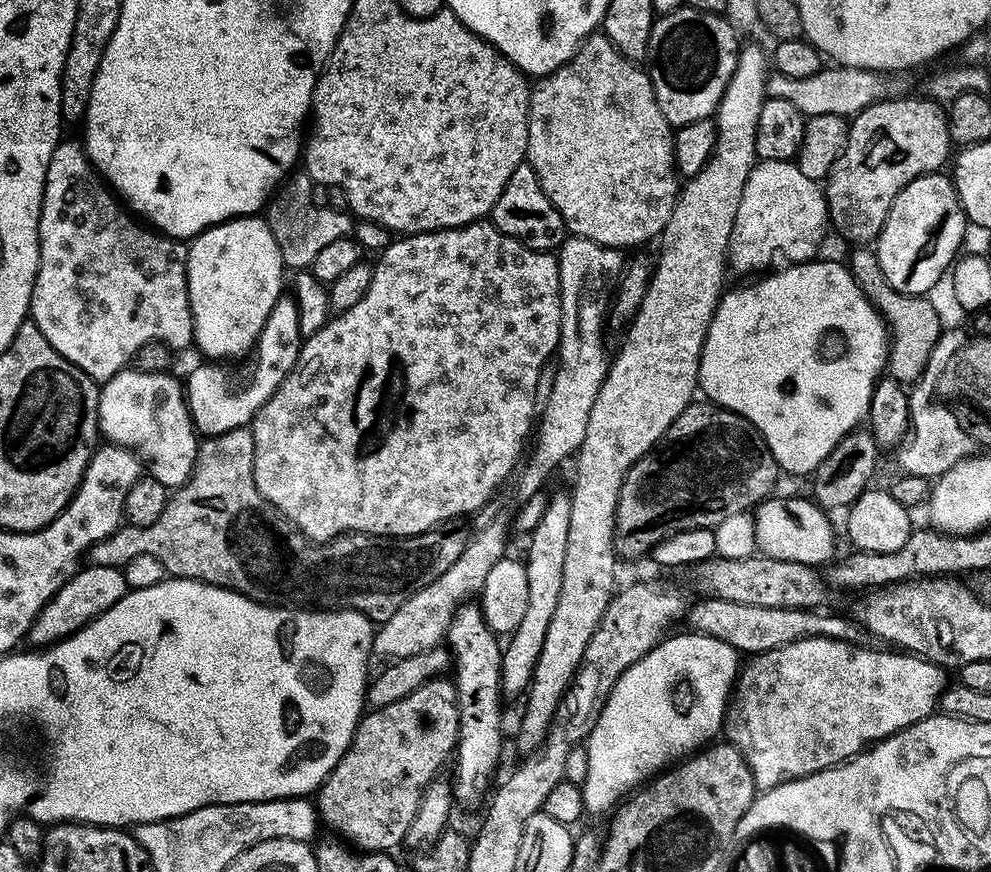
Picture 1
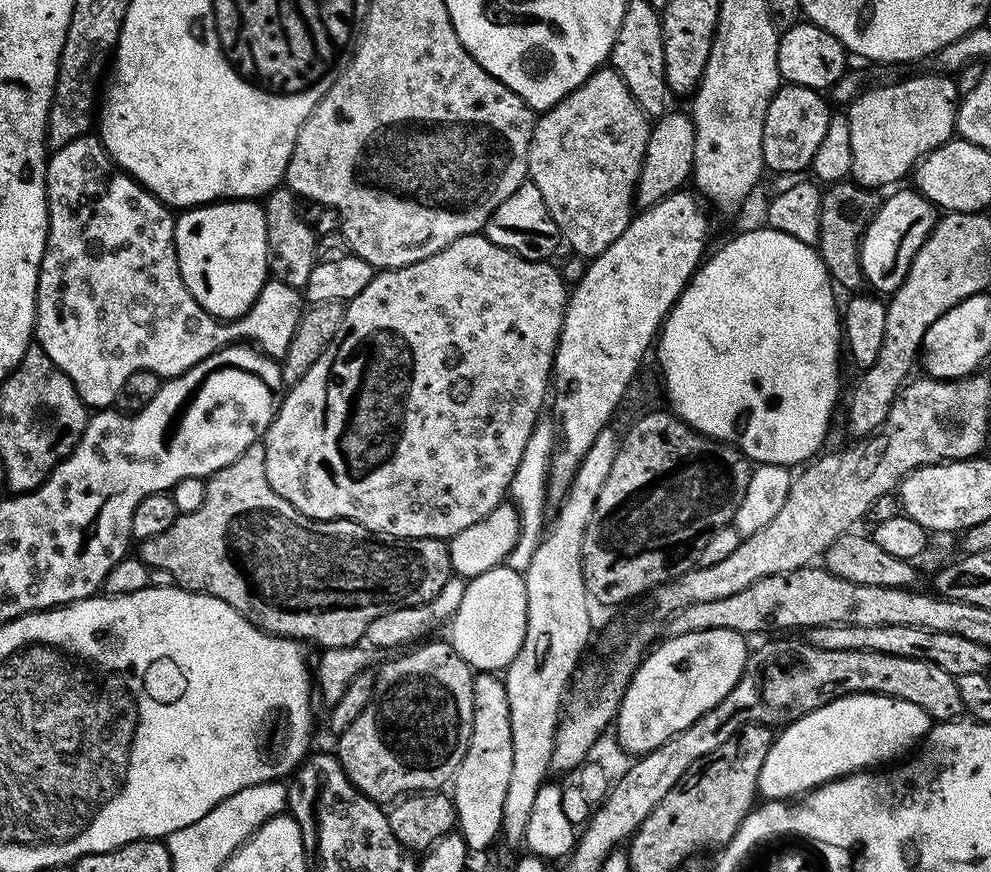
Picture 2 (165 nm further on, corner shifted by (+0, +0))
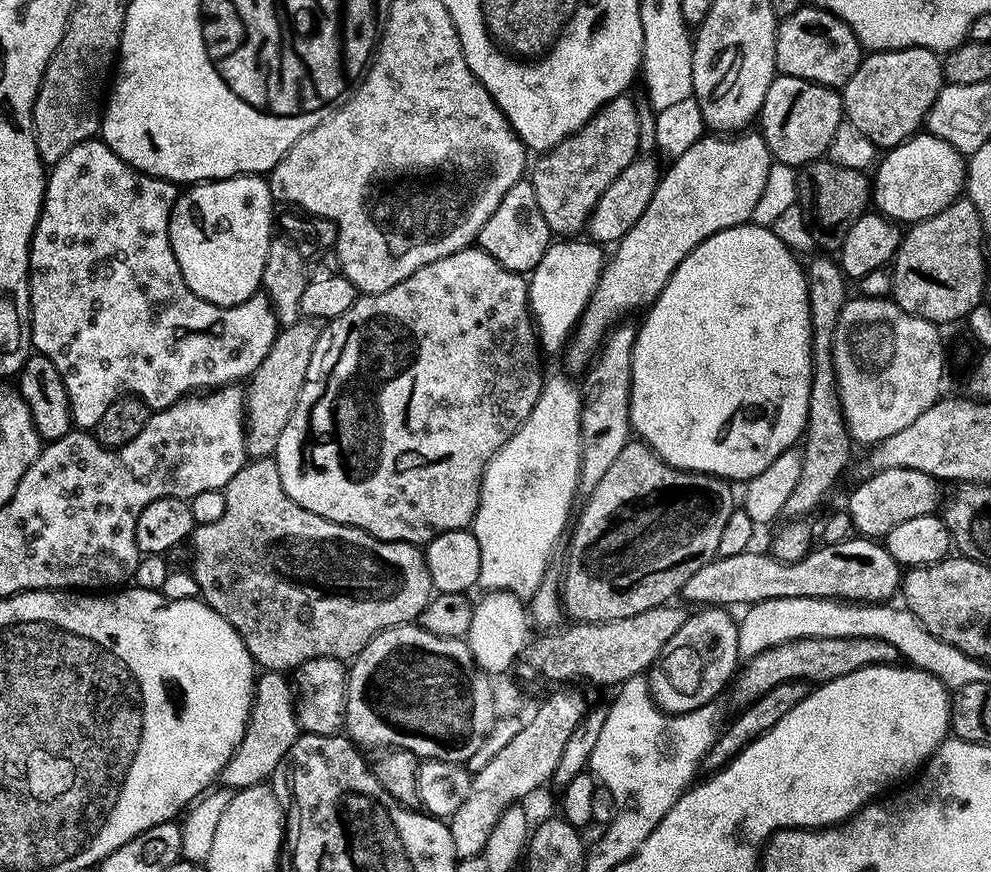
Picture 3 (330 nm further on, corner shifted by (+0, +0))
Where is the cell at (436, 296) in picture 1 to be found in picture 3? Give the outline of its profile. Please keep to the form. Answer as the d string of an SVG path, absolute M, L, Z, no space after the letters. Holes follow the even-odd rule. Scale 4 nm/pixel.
M469 246L446 258L438 258L410 274L398 286L390 290L357 295L356 301L341 316L331 321L332 337L320 364L320 373L313 375L300 391L294 414L278 438L274 459L278 474L282 478L282 490L298 506L310 510L327 520L339 524L349 524L369 532L377 540L401 540L417 546L427 545L436 536L446 531L467 529L476 518L480 505L480 483L486 466L502 450L502 446L530 418L534 402L538 402L544 388L545 373L540 373L542 349L538 343L532 310L528 306L528 280L521 273L511 272L502 266L486 250L479 246Z

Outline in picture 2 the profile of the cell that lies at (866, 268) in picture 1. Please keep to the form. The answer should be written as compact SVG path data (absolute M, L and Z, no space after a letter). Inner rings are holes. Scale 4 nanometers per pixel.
M855 182L830 184L822 193L820 233L817 240L822 262L832 278L833 285L840 287L841 284L844 288L852 288L848 290L863 289L866 281L860 265L860 242L864 231L880 208L881 193L871 188L863 188Z

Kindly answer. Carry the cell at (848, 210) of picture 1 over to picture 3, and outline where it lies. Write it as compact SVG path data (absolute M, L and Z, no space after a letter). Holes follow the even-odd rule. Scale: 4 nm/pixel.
M896 48L892 52L874 52L869 51L867 55L861 59L858 70L854 70L854 74L850 74L850 78L842 86L842 95L844 98L844 114L847 120L854 122L854 126L858 126L858 130L862 130L862 134L866 134L866 138L870 138L870 142L876 144L877 149L887 150L896 148L904 140L909 140L912 136L917 135L925 127L928 119L928 111L930 106L934 106L934 98L938 98L938 94L943 90L944 83L944 65L939 55L931 48Z

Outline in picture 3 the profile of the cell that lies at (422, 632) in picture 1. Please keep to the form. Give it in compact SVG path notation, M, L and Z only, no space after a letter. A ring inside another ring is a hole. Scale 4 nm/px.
M267 670L259 673L254 684L252 713L248 716L248 725L244 731L242 742L236 747L235 754L228 759L224 767L223 787L229 790L239 790L265 783L269 779L267 776L279 764L282 764L290 746L294 746L296 737L301 735L302 729L296 716L297 703L297 693L285 673Z

